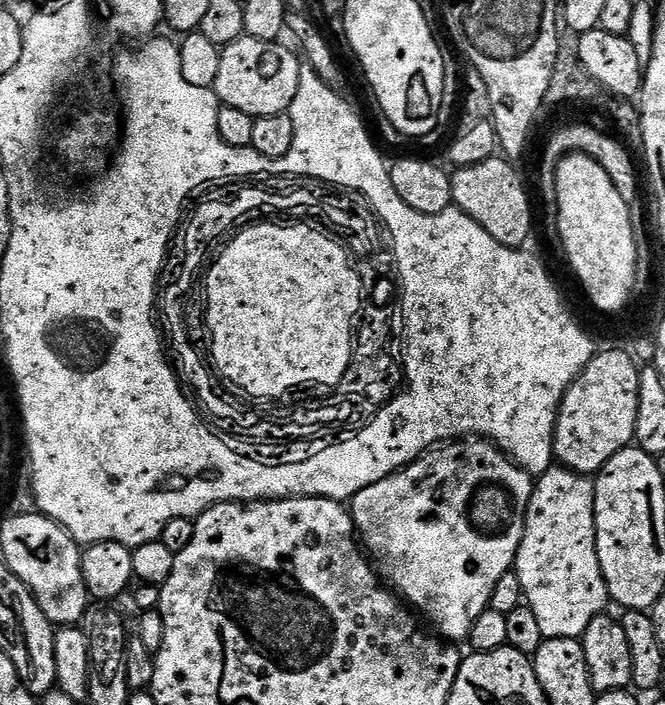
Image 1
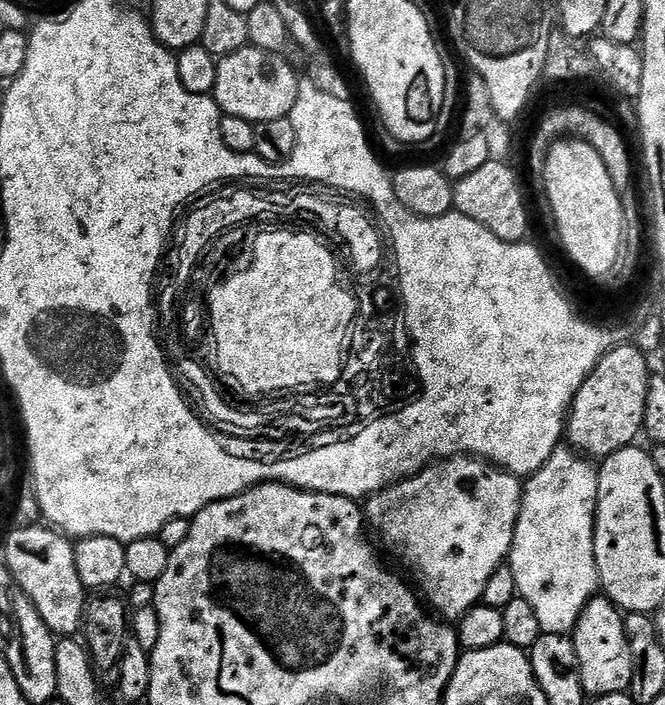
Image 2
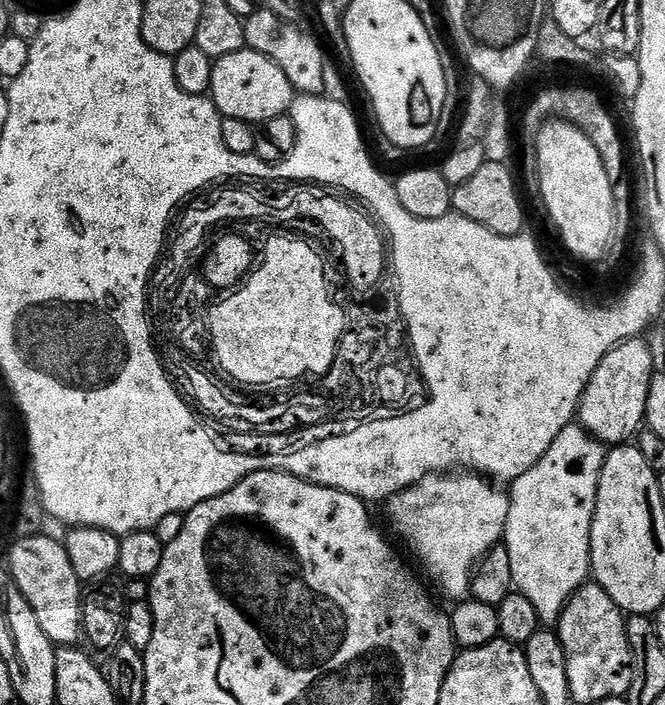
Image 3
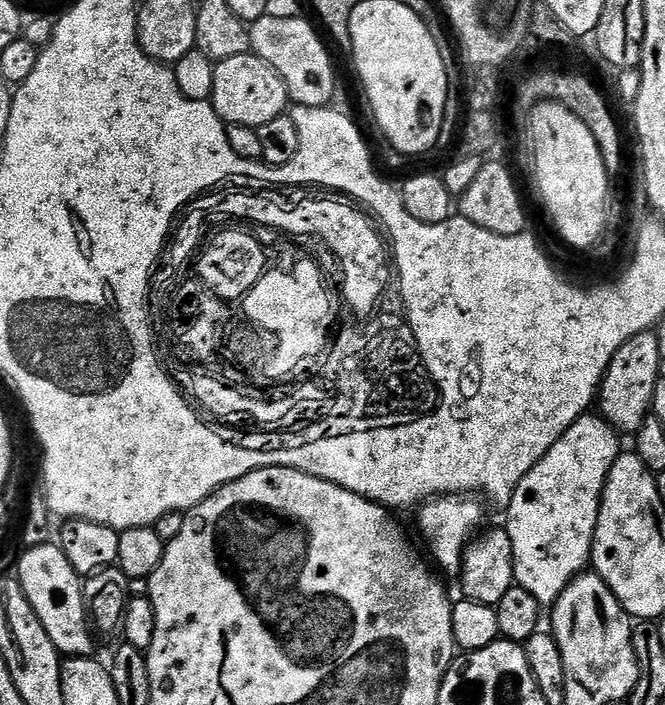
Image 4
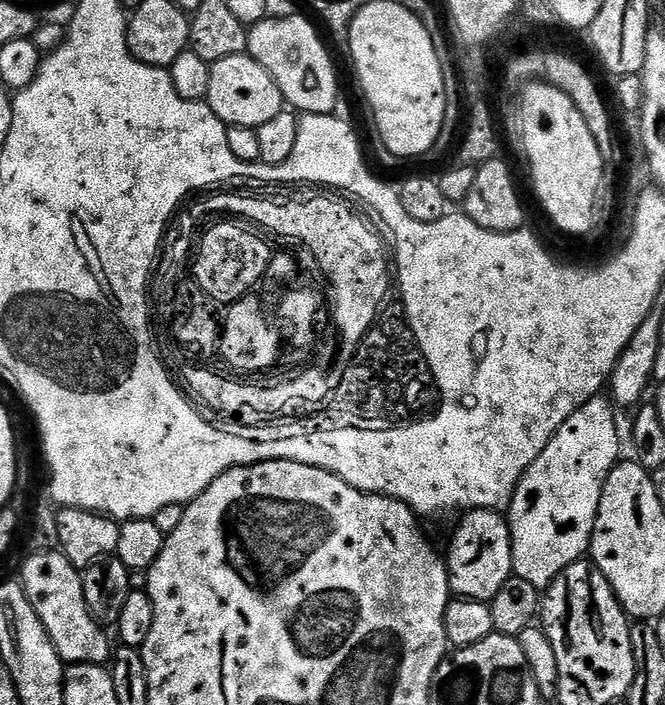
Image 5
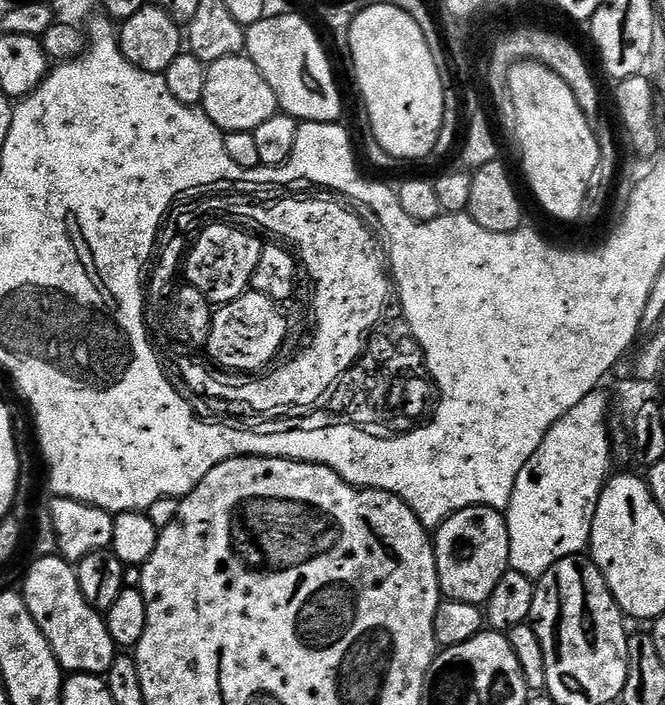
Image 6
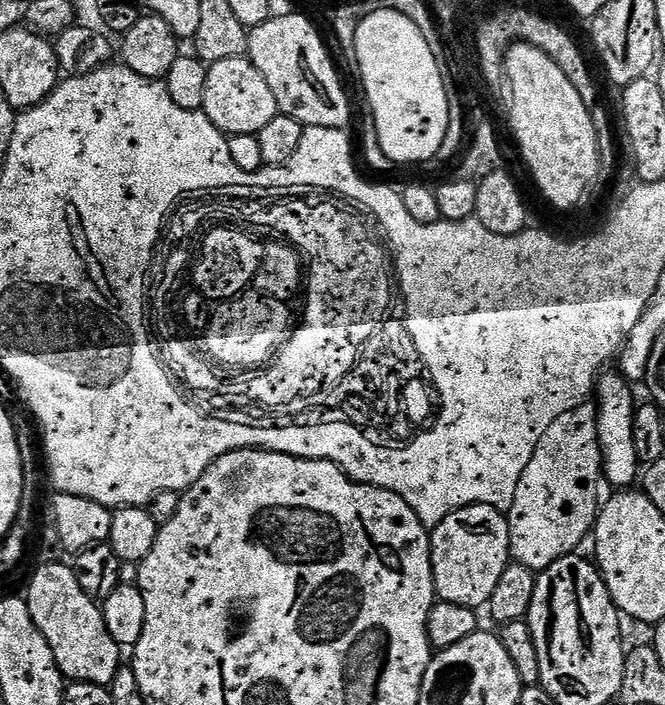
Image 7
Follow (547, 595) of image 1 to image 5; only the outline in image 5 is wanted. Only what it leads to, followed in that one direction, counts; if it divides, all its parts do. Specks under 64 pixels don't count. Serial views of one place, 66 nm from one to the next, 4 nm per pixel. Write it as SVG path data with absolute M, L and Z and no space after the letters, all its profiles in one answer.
M607 395L591 396L581 404L550 438L546 450L524 471L524 477L512 495L512 503L506 509L506 519L512 539L512 570L518 579L543 590L566 566L583 561L592 547L592 531L602 498L604 483L620 456L620 428L616 425L613 401Z

